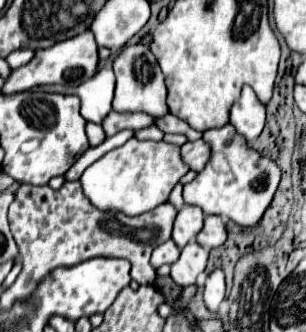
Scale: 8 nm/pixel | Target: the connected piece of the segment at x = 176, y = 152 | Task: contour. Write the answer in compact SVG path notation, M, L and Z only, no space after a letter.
M131 138L121 148L115 148L93 162L79 178L83 194L99 210L119 210L127 216L145 214L155 206L169 200L171 190L189 172L189 166L181 162L181 148L167 142L151 142Z

